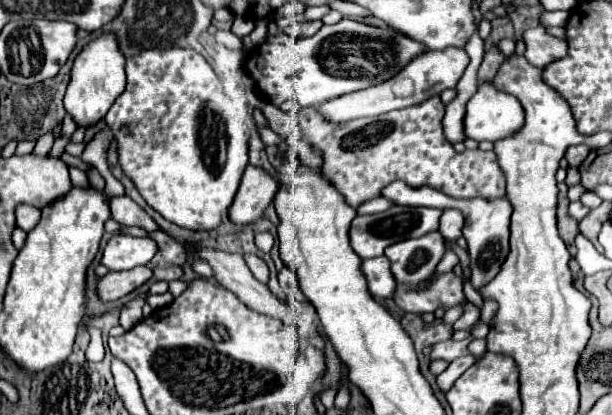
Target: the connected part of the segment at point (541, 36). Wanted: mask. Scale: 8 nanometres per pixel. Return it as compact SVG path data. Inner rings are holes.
M536 26L524 32L526 50L524 56L530 64L536 68L544 68L548 62L554 62L558 58L566 56L566 42L560 38L554 38L546 32L546 28Z

